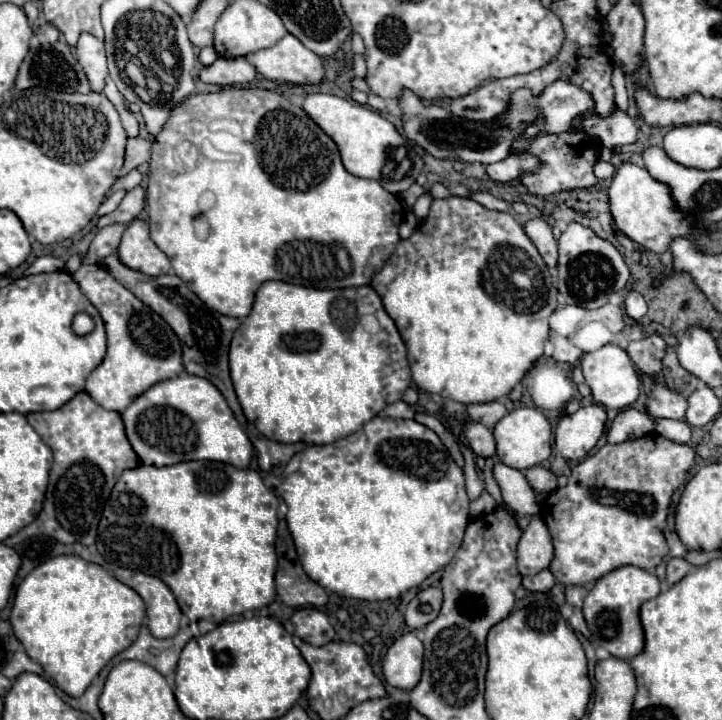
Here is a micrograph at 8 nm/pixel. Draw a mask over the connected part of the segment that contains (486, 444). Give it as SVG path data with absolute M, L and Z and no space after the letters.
M467 421L463 431L465 431L465 439L467 439L469 447L477 455L491 457L495 453L495 439L487 427L483 427L481 423L475 423L475 421Z

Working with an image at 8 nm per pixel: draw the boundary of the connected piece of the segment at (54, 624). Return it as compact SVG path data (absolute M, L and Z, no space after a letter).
M59 555L35 567L17 587L11 609L15 637L23 643L27 655L45 669L49 679L61 691L71 697L83 695L99 671L111 661L111 657L125 651L137 639L143 617L145 603L131 587L111 577L101 565L89 563L79 555Z

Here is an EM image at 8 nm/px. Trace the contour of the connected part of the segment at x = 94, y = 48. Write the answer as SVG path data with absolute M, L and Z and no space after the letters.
M81 35L75 51L77 51L79 65L83 67L89 79L91 91L103 93L105 79L107 79L107 59L103 51L103 41L95 39L93 35Z

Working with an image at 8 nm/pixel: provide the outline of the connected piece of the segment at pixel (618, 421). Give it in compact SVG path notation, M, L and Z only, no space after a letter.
M629 407L629 409L623 409L615 417L615 421L607 433L607 443L623 443L623 441L639 439L643 435L653 433L653 429L655 429L653 417Z

